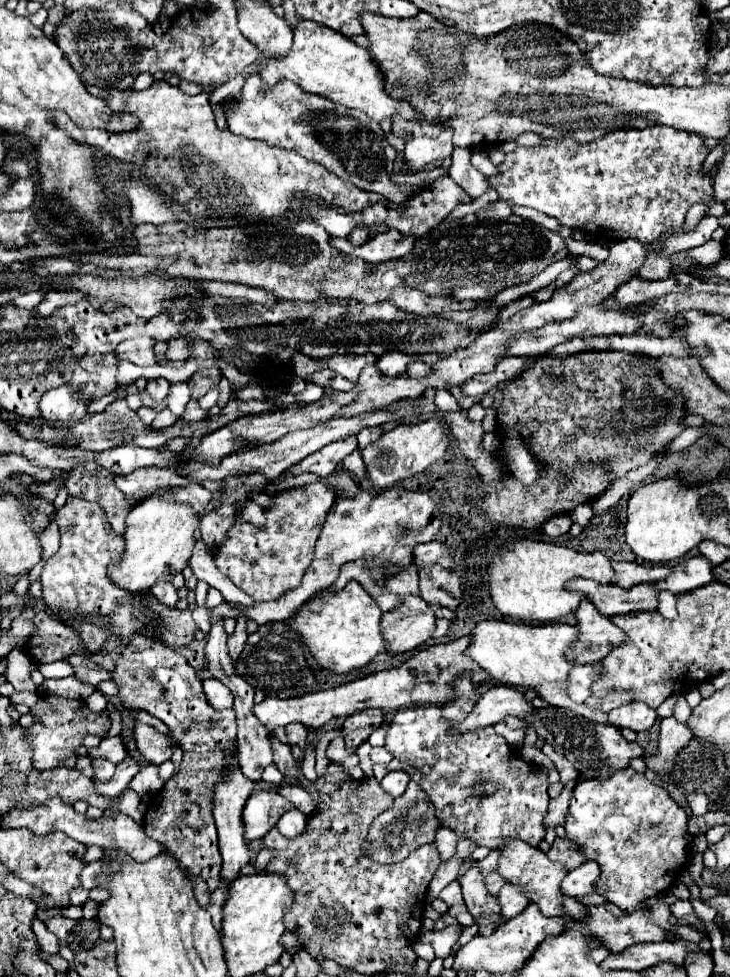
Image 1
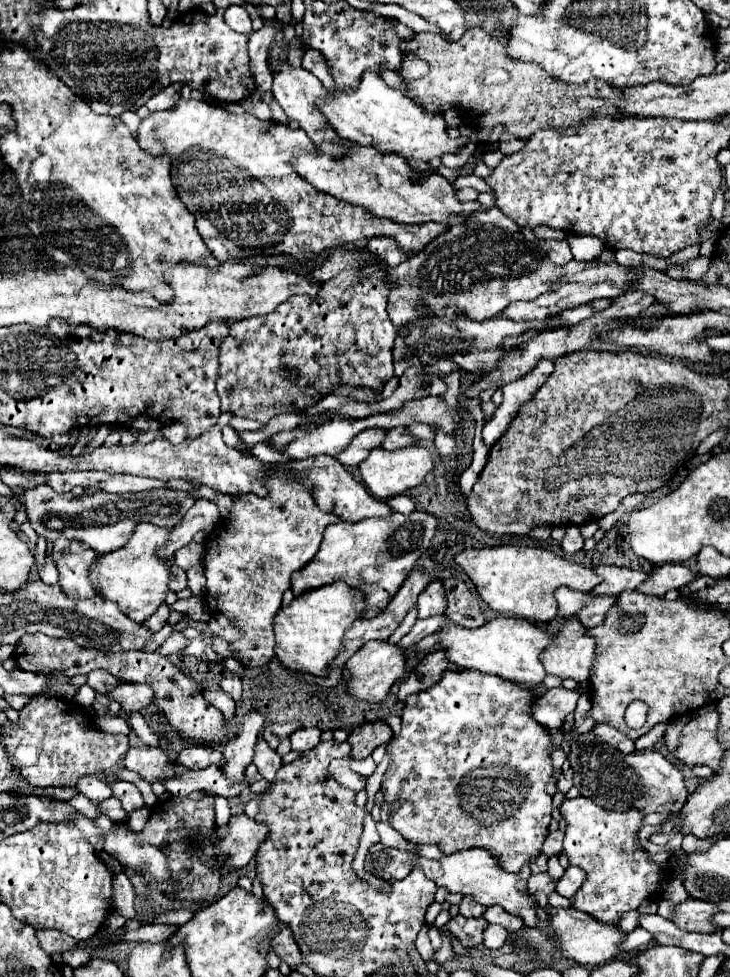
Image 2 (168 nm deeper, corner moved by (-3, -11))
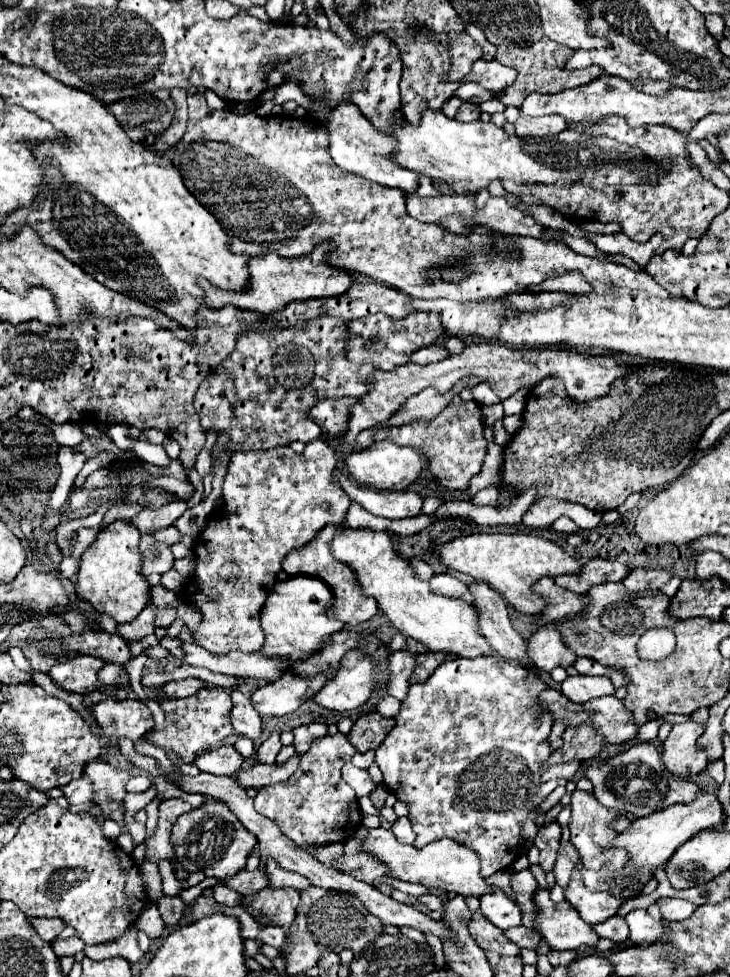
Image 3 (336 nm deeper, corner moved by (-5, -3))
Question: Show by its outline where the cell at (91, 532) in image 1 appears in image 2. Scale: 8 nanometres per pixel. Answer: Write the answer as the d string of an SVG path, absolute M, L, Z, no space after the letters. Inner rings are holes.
M57 540L57 544L53 544L53 560L59 570L59 586L65 590L65 594L69 594L69 598L99 596L89 578L97 556L99 554L95 550L89 550L89 546L83 542Z

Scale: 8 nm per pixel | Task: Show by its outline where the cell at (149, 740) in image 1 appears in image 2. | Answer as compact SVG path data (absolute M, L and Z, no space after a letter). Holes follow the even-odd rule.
M191 746L191 748L183 748L175 762L189 768L189 770L201 770L207 768L211 764L215 766L223 766L223 752L217 748L209 748L209 746Z

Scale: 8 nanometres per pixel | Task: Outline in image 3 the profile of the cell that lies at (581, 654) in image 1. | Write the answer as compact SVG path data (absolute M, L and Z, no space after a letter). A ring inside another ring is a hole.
M547 624L539 628L527 640L527 654L537 664L539 670L551 672L555 666L569 668L575 662L575 654L561 642L561 634L555 630L557 624Z

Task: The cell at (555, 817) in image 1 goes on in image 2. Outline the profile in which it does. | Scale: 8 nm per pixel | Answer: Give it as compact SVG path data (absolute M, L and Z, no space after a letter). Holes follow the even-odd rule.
M555 830L551 832L547 838L545 838L545 844L543 844L543 854L545 856L553 856L553 854L561 854L563 852L563 834L565 830Z

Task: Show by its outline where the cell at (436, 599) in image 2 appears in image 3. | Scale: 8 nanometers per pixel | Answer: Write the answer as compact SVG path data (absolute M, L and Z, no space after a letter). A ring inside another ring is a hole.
M435 574L431 578L431 588L435 594L441 594L441 596L453 596L453 598L461 598L465 600L467 604L475 606L473 602L473 594L469 592L469 586L449 574Z

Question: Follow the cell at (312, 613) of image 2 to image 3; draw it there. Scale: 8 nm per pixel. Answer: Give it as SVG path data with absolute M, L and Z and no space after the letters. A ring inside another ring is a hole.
M291 576L283 582L275 582L275 590L267 596L261 614L261 626L265 632L263 654L273 658L287 658L291 662L307 660L321 648L327 636L343 630L343 622L327 618L329 602L333 602L331 588L325 582L311 576Z

